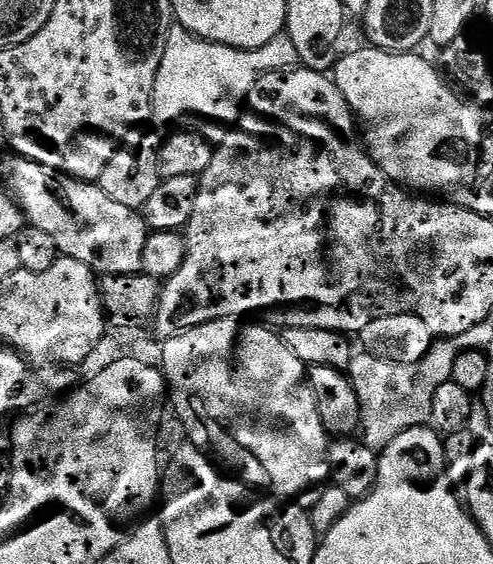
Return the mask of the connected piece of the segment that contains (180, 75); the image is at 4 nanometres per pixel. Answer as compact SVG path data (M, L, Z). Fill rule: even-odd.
M174 28L169 32L163 64L159 64L159 72L155 76L152 121L169 126L184 118L202 118L205 122L236 124L255 80L272 70L294 69L298 62L295 44L291 44L285 32L258 50L240 50L196 38L189 30Z

